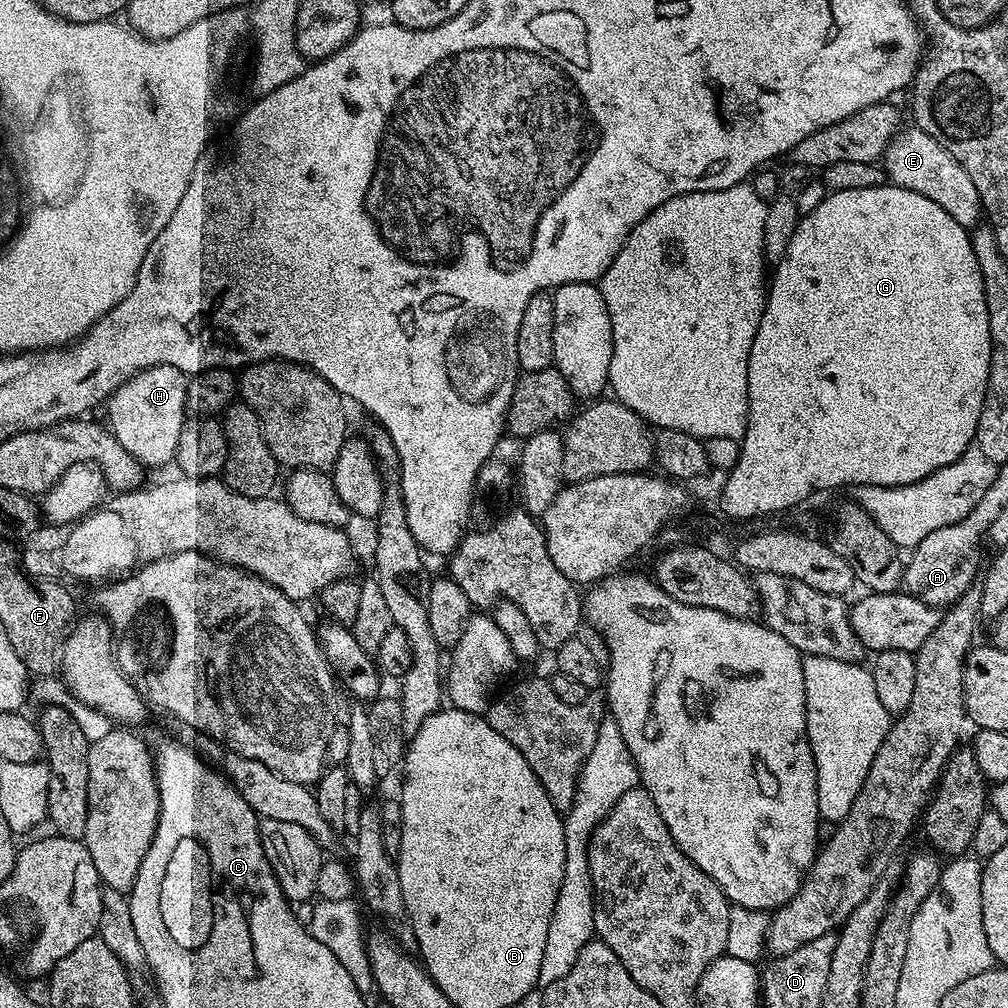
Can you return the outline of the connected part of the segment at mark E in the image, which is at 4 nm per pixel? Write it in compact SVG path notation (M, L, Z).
M915 126L905 127L892 137L882 157L882 167L888 174L889 181L897 188L914 190L922 194L922 198L930 198L930 202L938 202L954 222L966 229L973 229L981 223L982 209L978 190L970 174L962 170L958 158L954 158L930 134Z

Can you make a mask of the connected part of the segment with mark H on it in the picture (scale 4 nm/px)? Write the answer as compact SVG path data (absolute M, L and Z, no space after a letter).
M150 366L134 374L106 401L108 408L107 427L122 442L125 450L130 450L140 459L145 469L171 465L176 459L178 438L184 429L186 419L186 394L189 377L178 366Z

